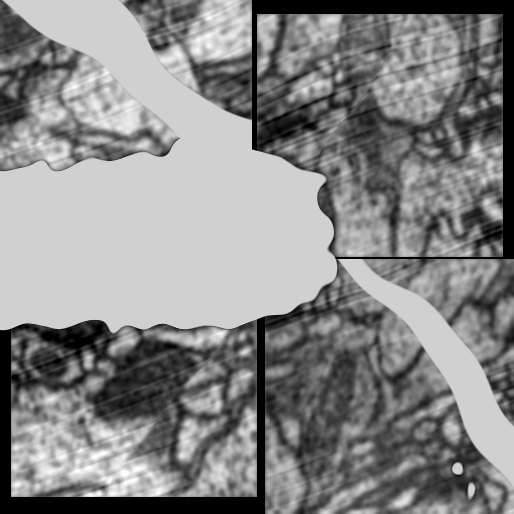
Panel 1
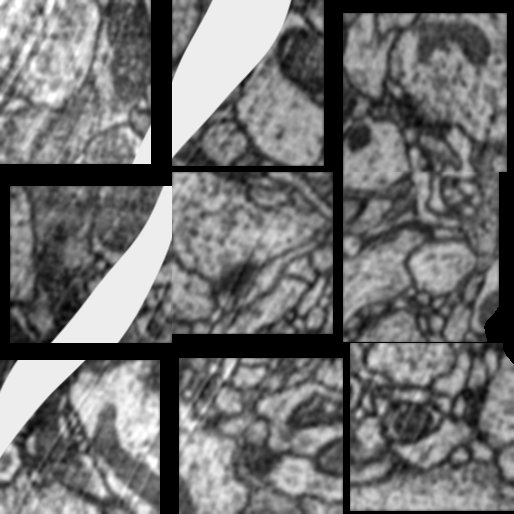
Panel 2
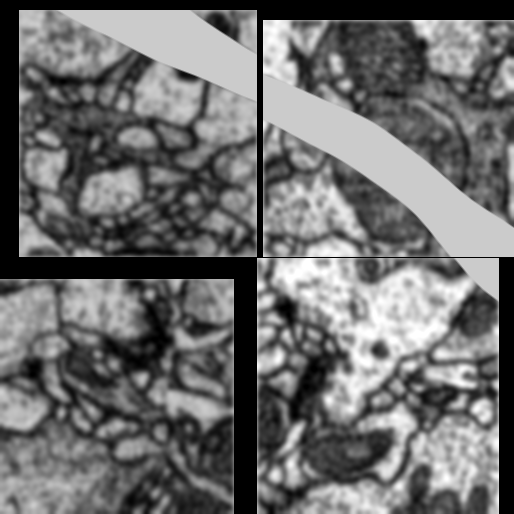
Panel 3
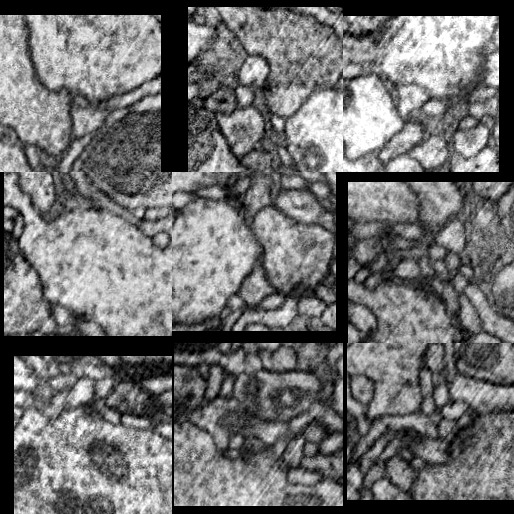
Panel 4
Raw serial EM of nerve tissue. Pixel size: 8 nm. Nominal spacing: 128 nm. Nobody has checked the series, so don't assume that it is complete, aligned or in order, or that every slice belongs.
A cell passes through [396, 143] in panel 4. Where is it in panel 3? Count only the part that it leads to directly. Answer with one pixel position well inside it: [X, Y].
[173, 139]

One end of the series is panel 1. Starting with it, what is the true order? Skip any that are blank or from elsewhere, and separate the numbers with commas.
1, 2, 3, 4

